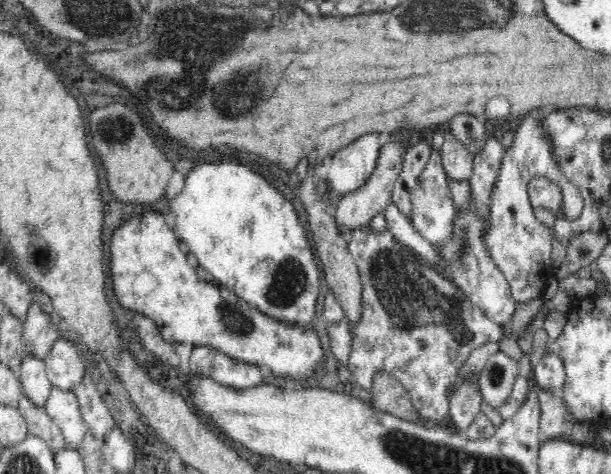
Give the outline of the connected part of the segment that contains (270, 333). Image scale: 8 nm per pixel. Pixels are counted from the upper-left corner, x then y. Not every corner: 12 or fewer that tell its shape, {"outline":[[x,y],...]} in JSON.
{"outline":[[157,213],[109,247],[115,297],[169,343],[311,377],[315,330],[189,265]]}

